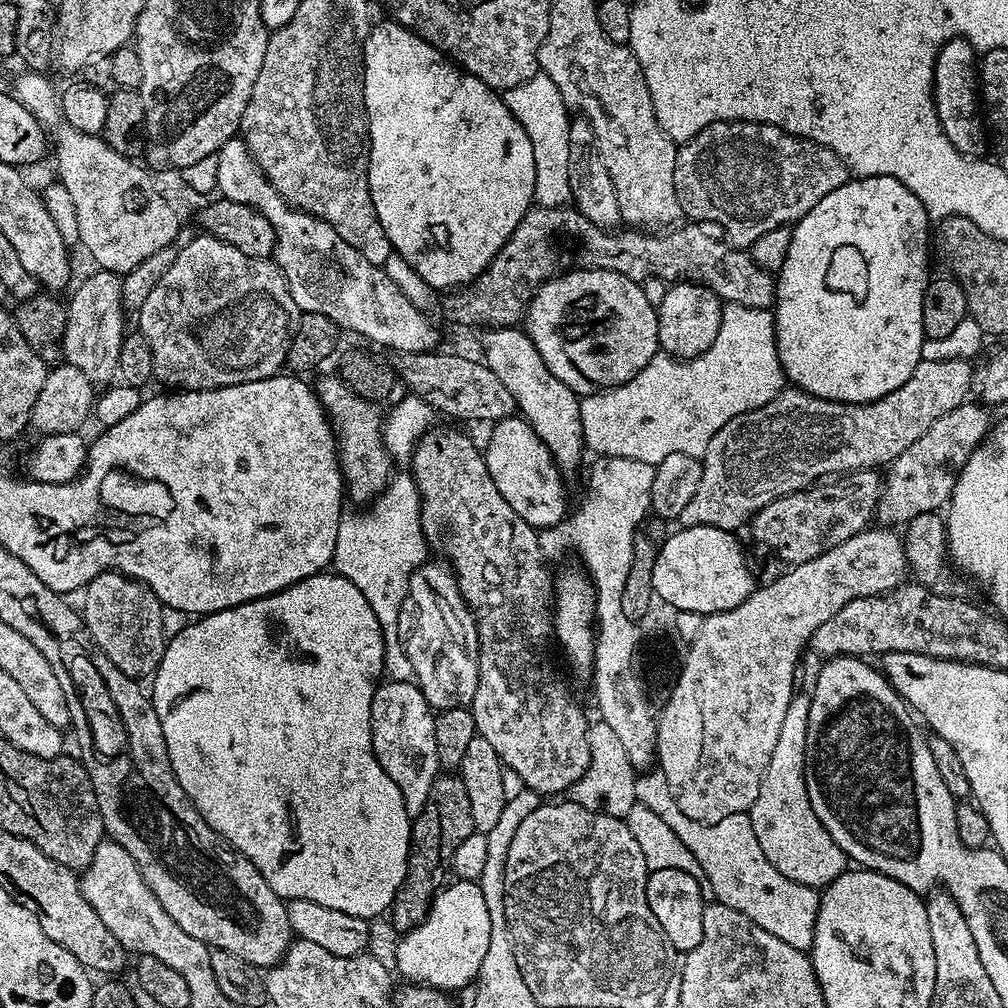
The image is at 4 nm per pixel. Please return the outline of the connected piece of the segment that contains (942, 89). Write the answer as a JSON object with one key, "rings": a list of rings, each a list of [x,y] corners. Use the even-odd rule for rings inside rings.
{"rings":[[[961,38],[946,42],[942,46],[936,59],[932,97],[936,100],[936,109],[946,138],[950,138],[950,142],[963,156],[979,157],[983,153],[980,151],[986,148],[986,128],[982,123],[982,97],[978,91],[978,53],[971,42]]]}

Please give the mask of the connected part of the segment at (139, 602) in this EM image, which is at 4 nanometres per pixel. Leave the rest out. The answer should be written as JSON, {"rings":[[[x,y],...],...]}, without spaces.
{"rings":[[[111,571],[92,579],[83,589],[83,596],[80,612],[96,646],[127,677],[151,677],[161,664],[168,641],[162,625],[163,604],[157,595],[140,580]]]}

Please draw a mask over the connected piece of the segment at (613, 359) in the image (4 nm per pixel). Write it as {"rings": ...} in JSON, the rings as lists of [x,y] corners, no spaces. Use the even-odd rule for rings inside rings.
{"rings":[[[574,268],[561,272],[559,276],[554,276],[546,283],[541,284],[532,296],[532,301],[528,304],[528,311],[524,313],[522,328],[523,331],[528,333],[530,342],[534,342],[538,354],[542,354],[542,362],[546,362],[550,374],[554,374],[554,378],[558,378],[558,382],[566,382],[566,386],[570,386],[570,390],[574,390],[576,395],[581,398],[607,388],[617,388],[626,382],[630,382],[630,378],[634,378],[634,374],[638,374],[638,370],[642,370],[642,366],[646,366],[646,362],[650,362],[650,358],[654,358],[654,354],[661,351],[657,308],[649,303],[643,294],[641,285],[622,274],[601,268]]]}

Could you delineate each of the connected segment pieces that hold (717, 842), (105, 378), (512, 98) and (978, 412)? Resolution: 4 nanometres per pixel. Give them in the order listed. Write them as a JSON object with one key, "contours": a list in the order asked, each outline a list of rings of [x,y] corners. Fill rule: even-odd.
{"contours":[[[[659,770],[641,771],[634,782],[634,794],[636,803],[646,806],[651,813],[658,814],[674,830],[690,853],[694,854],[704,871],[707,887],[710,892],[712,887],[712,892],[716,895],[713,896],[715,903],[725,904],[730,906],[730,910],[746,914],[746,918],[762,926],[762,930],[774,934],[774,938],[782,938],[786,946],[794,946],[802,953],[811,949],[821,893],[786,878],[786,874],[778,874],[778,870],[770,866],[766,854],[762,854],[762,846],[758,846],[758,838],[747,812],[730,814],[730,818],[722,818],[722,822],[713,824],[694,822],[694,818],[686,818],[686,814],[682,814],[678,802],[674,802],[668,792],[666,778]]],[[[103,269],[94,272],[68,298],[63,352],[65,363],[81,370],[92,383],[100,386],[104,382],[102,385],[111,383],[119,371],[118,355],[121,354],[121,342],[126,335],[126,309],[121,294],[122,278],[115,272]]],[[[544,72],[518,86],[503,89],[504,104],[513,118],[526,130],[530,146],[534,149],[535,203],[542,208],[562,208],[571,201],[569,173],[570,109],[564,103],[558,86]]],[[[966,402],[962,406],[950,410],[950,414],[942,414],[942,418],[938,418],[938,422],[934,422],[934,426],[930,426],[930,430],[926,430],[926,434],[922,434],[922,438],[918,438],[918,442],[906,446],[906,450],[902,450],[902,454],[898,454],[898,458],[887,465],[888,477],[886,475],[883,477],[880,501],[876,503],[874,513],[877,525],[896,526],[892,524],[900,524],[899,526],[904,526],[918,514],[935,512],[947,505],[954,486],[958,482],[958,474],[962,470],[962,466],[966,466],[970,454],[974,454],[974,450],[980,447],[990,432],[987,412],[989,409],[983,403],[972,403]]]]}

